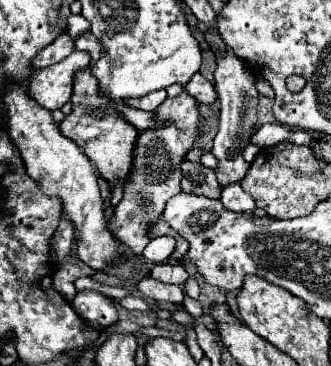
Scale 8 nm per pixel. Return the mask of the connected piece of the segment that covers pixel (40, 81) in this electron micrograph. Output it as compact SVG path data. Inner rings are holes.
M74 51L58 65L36 71L32 77L32 99L48 111L60 109L70 101L76 73L88 69L92 57L88 51Z

